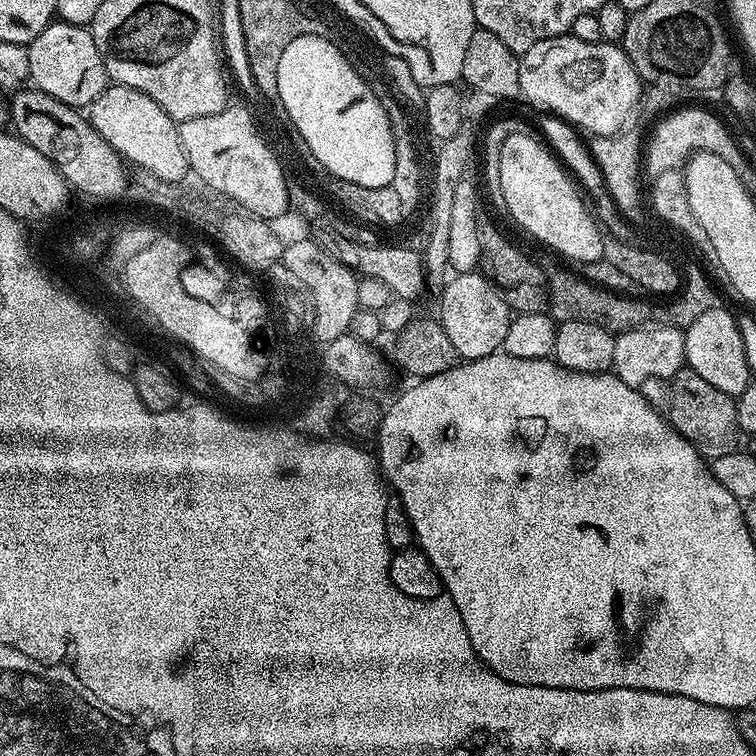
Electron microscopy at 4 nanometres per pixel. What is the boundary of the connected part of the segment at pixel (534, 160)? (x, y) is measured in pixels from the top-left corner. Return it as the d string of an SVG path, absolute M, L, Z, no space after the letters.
M516 135L508 140L508 144L504 144L504 192L508 204L512 204L514 215L520 216L521 222L528 224L531 232L536 232L536 237L544 239L553 253L561 252L566 259L576 260L577 265L604 259L605 233L593 219L589 205L582 199L577 185L570 179L560 160L539 139L528 140Z

